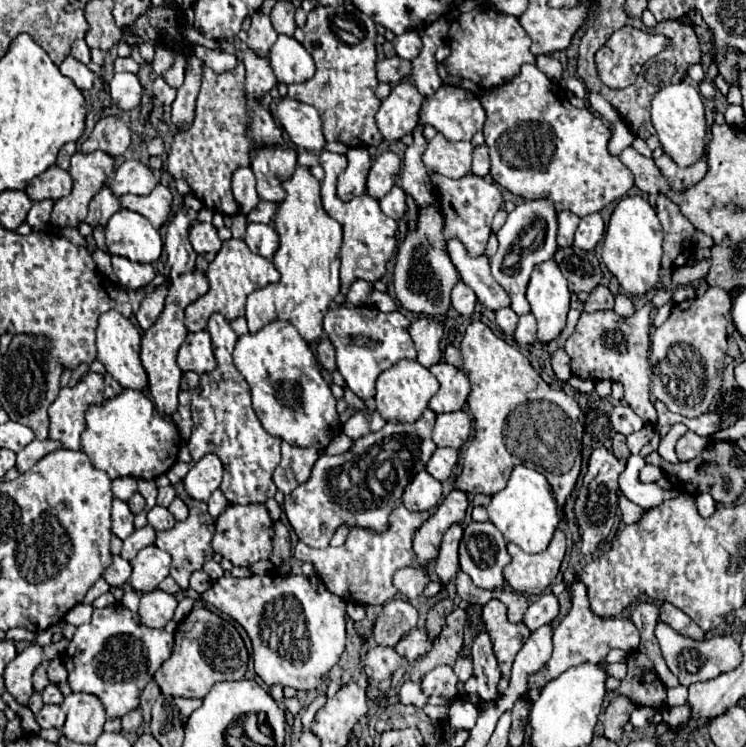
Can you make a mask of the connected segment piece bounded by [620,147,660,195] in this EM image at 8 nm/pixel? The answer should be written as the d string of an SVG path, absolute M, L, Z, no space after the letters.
M626 147L620 153L620 161L634 173L634 181L640 191L644 191L648 195L656 195L656 175L660 175L660 171L656 169L656 165L650 157L640 155L632 147Z

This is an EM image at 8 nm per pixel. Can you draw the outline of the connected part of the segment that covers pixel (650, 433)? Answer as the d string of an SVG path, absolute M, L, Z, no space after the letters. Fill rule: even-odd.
M644 425L638 433L628 435L628 449L642 449L650 439L654 437L654 427L652 425Z

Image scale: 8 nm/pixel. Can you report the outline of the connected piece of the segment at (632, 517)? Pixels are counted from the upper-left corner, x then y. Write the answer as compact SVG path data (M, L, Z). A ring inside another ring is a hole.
M620 495L618 505L620 505L620 511L622 511L622 521L624 521L626 525L636 523L636 521L642 517L642 513L644 513L644 509L642 509L642 507L638 507L636 503L628 501L624 495Z

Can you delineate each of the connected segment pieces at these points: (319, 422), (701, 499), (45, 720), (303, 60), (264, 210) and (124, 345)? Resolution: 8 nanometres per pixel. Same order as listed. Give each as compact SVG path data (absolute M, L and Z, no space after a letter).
M276 319L254 335L242 335L236 341L234 365L248 381L252 407L270 435L296 447L314 447L324 451L342 431L336 413L336 399L320 373L314 353L294 325Z
M700 493L696 497L696 505L698 505L698 511L700 511L702 517L710 517L714 513L714 509L716 509L716 503L714 503L710 493Z
M44 705L40 709L40 713L36 715L36 721L42 729L48 729L48 727L56 727L56 729L62 729L64 725L64 711L60 709L60 705Z
M278 35L278 41L270 49L270 65L278 77L278 81L302 83L314 75L314 61L312 55L298 43L294 37Z
M260 201L246 217L248 217L248 221L256 221L256 223L266 223L266 225L270 225L272 223L272 219L274 219L274 215L276 215L276 205L274 203L268 203L268 201Z
M108 311L100 315L98 321L98 337L96 337L96 349L98 349L98 361L106 367L106 371L124 387L124 389L148 389L148 375L140 363L140 331L134 327L134 323L126 317L122 317L118 311Z

